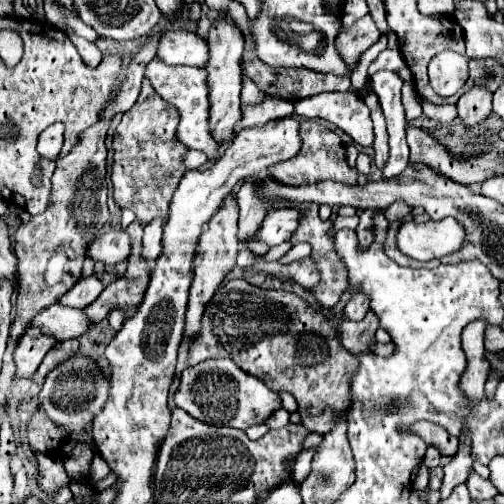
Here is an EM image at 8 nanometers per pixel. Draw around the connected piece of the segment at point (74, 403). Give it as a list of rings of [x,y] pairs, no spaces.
[[[77,354],[49,372],[45,386],[41,390],[39,402],[41,402],[43,412],[53,422],[59,422],[59,426],[63,426],[67,430],[69,438],[73,438],[75,434],[79,434],[91,426],[93,418],[103,410],[107,394],[109,394],[109,378],[101,374],[101,370],[95,366],[93,360]]]

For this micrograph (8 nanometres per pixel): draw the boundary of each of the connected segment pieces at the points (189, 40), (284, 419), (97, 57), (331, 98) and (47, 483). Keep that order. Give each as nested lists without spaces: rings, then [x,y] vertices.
[[[167,30],[167,34],[163,34],[163,42],[159,42],[157,56],[171,66],[185,64],[203,68],[209,60],[209,46],[199,34],[187,30]]]
[[[277,410],[269,420],[265,420],[265,424],[269,426],[269,428],[283,428],[285,424],[289,422],[289,412],[287,410]]]
[[[68,29],[65,31],[68,38],[77,48],[80,56],[83,58],[84,62],[92,68],[97,67],[102,60],[102,53],[96,47],[94,43],[91,43],[84,38],[77,36],[72,30]]]
[[[327,92],[323,96],[297,100],[293,106],[295,114],[305,118],[323,118],[341,128],[345,134],[349,134],[359,146],[373,148],[373,122],[369,116],[369,108],[357,92]]]
[[[35,454],[37,458],[37,480],[43,492],[55,494],[59,488],[69,486],[71,478],[67,476],[63,462],[59,458],[51,458],[47,454]]]

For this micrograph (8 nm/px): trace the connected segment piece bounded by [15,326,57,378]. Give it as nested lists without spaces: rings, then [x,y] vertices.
[[[39,328],[27,330],[27,334],[19,340],[19,346],[15,348],[15,364],[17,364],[17,376],[31,378],[39,364],[43,362],[45,354],[57,344],[53,336],[43,334]]]

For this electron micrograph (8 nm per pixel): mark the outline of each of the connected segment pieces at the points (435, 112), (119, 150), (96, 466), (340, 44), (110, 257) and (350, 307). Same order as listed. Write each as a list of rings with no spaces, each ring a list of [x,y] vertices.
[[[421,100],[421,106],[423,106],[423,114],[431,120],[437,120],[437,122],[453,122],[457,118],[457,108],[455,106],[437,106],[437,104],[429,104],[425,100]]]
[[[143,80],[141,94],[133,108],[123,114],[113,136],[113,198],[121,208],[135,212],[141,226],[149,224],[153,218],[167,220],[169,204],[179,180],[187,172],[183,166],[183,156],[187,146],[175,136],[179,124],[179,112],[173,104],[165,102],[153,86]]]
[[[95,452],[95,456],[93,456],[93,464],[91,464],[91,480],[93,480],[93,476],[95,476],[95,478],[99,478],[99,476],[103,478],[107,472],[109,472],[107,462],[101,458],[99,452]]]
[[[367,14],[361,20],[357,20],[349,28],[349,32],[341,32],[335,40],[335,45],[345,62],[352,66],[371,44],[379,40],[379,36],[381,32],[377,30],[371,14]]]
[[[111,230],[101,238],[97,238],[95,242],[91,242],[89,246],[89,256],[107,266],[127,260],[129,254],[131,254],[131,244],[127,232],[123,230]]]
[[[355,294],[345,306],[345,318],[361,320],[369,310],[369,298],[365,294]]]

